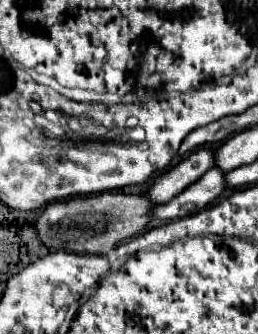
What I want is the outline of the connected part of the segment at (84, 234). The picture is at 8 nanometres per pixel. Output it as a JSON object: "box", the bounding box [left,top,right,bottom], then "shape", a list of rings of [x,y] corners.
{"box":[36,193,154,255],"shape":[[[100,193],[92,197],[54,201],[46,205],[44,213],[36,219],[36,231],[42,245],[50,249],[100,255],[110,251],[122,239],[142,233],[150,221],[152,207],[154,205],[140,195],[122,195],[122,193]]]}

